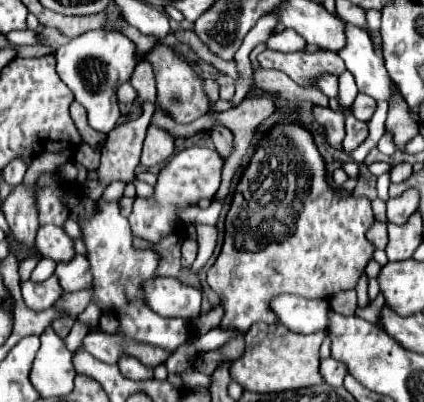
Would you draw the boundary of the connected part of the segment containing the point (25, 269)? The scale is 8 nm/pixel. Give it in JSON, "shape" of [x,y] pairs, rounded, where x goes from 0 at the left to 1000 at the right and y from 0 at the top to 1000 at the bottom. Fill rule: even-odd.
{"shape":[[[87,632],[83,642],[68,642],[64,652],[54,652],[54,657],[50,657],[50,667],[45,667],[45,687],[50,687],[50,701],[68,697],[73,677],[78,677],[78,667],[87,662],[87,652],[92,652],[92,647],[97,647],[97,632]]]}

